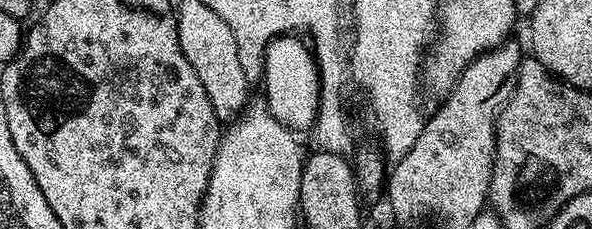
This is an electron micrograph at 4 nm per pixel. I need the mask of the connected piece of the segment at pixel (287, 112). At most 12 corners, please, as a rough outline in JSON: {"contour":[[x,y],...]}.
{"contour":[[305,38],[266,46],[260,86],[281,127],[319,122],[322,76]]}

